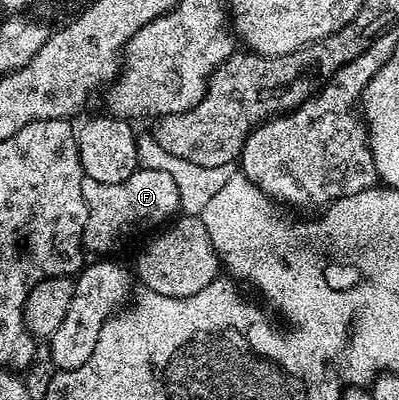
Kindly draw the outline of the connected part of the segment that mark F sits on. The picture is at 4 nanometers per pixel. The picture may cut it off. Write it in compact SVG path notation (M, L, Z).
M145 166L138 167L135 174L119 183L98 182L95 178L85 176L82 191L88 218L82 247L88 253L95 253L95 256L109 256L137 234L166 223L165 220L171 215L174 217L180 209L177 181L176 175L164 172L161 168Z

